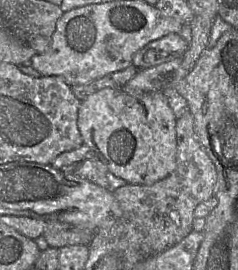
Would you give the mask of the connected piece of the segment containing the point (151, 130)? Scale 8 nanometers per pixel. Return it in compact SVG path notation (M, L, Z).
M105 88L81 101L77 125L83 143L96 152L113 175L128 184L152 185L176 168L176 121L163 92Z

